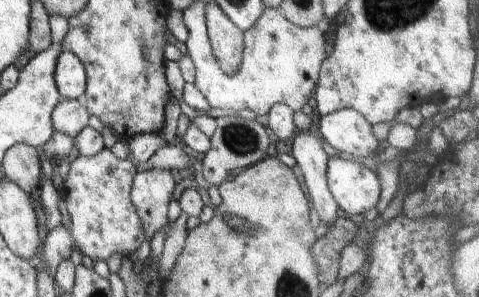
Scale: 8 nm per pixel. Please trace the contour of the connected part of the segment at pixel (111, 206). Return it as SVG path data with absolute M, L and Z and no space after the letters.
M103 147L97 156L78 156L76 160L70 163L70 170L65 178L64 192L66 195L66 208L71 218L71 226L65 228L63 223L55 228L55 232L51 232L43 240L41 249L41 260L47 266L47 272L51 276L55 276L55 269L71 256L73 250L79 250L81 254L86 254L91 260L106 260L113 254L122 254L129 256L133 252L137 252L137 248L143 244L145 240L145 231L141 218L137 216L137 210L131 204L132 182L135 178L136 164L131 160L119 160L111 149Z

